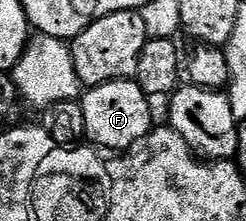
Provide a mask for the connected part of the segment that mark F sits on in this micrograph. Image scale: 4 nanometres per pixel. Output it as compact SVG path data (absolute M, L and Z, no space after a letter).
M114 79L96 87L84 90L81 95L85 113L87 139L96 148L108 147L114 153L126 153L136 143L143 142L153 129L151 123L152 100L134 79Z

